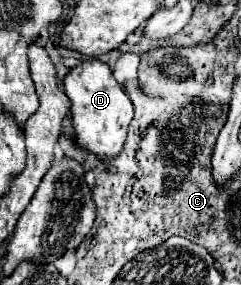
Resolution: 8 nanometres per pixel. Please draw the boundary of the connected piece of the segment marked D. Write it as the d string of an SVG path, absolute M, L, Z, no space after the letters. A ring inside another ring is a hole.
M85 60L71 68L71 72L63 80L63 88L67 98L71 100L71 120L75 128L75 140L85 148L95 152L101 160L107 156L117 156L123 148L127 126L133 118L133 104L125 94L123 86L115 80L113 70L97 60Z

